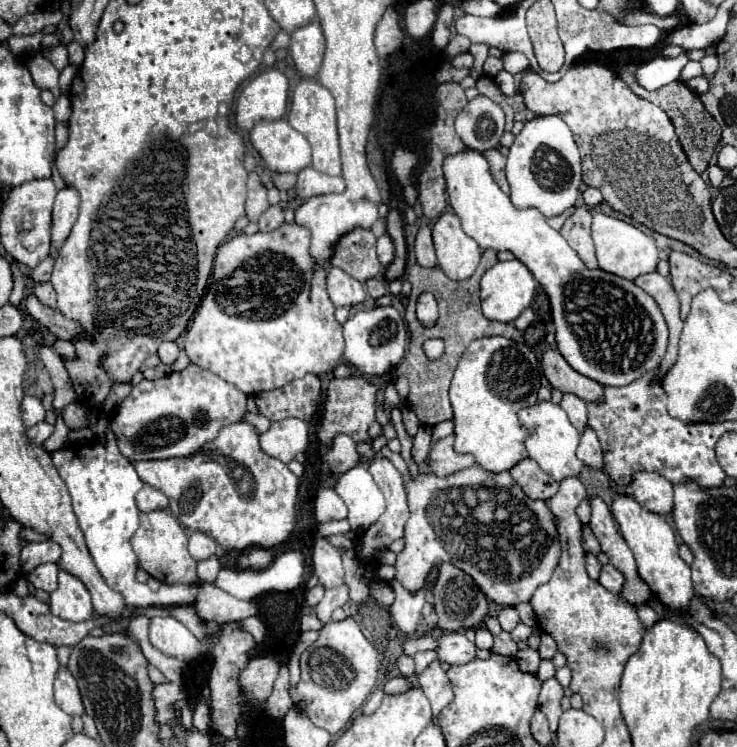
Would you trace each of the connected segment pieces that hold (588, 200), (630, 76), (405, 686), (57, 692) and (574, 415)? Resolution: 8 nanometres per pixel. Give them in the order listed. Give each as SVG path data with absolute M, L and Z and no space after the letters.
M588 187L588 189L582 193L582 199L584 199L584 203L586 203L588 207L596 207L596 205L602 203L602 193L600 193L598 189L594 189L594 187Z
M626 65L626 67L620 69L618 75L620 75L620 79L624 79L624 83L628 83L628 87L630 87L636 95L648 99L650 103L654 103L654 105L658 105L662 111L666 111L666 115L670 117L670 121L672 121L672 125L674 125L674 129L676 129L678 141L680 141L680 145L682 145L682 149L684 149L684 153L686 153L690 165L696 169L696 173L704 173L706 167L708 167L708 161L710 161L710 157L712 157L712 153L714 153L714 149L716 149L716 143L720 141L720 125L718 125L718 123L712 119L712 115L704 109L704 105L700 103L698 95L696 95L694 91L690 91L682 81L674 81L674 83L662 87L662 89L656 89L656 91L646 91L646 89L642 89L642 87L634 81L634 71L636 71L634 65Z
M394 677L394 679L390 679L386 685L384 685L384 693L386 695L402 695L404 691L408 691L410 689L410 681L406 679L406 677Z
M60 667L60 673L54 683L54 699L56 699L56 705L72 717L84 713L84 705L78 693L76 679L68 671L68 667Z
M564 393L560 407L568 413L570 423L582 433L586 427L586 417L588 417L588 409L586 409L586 401L582 401L580 397L572 395L572 393Z

